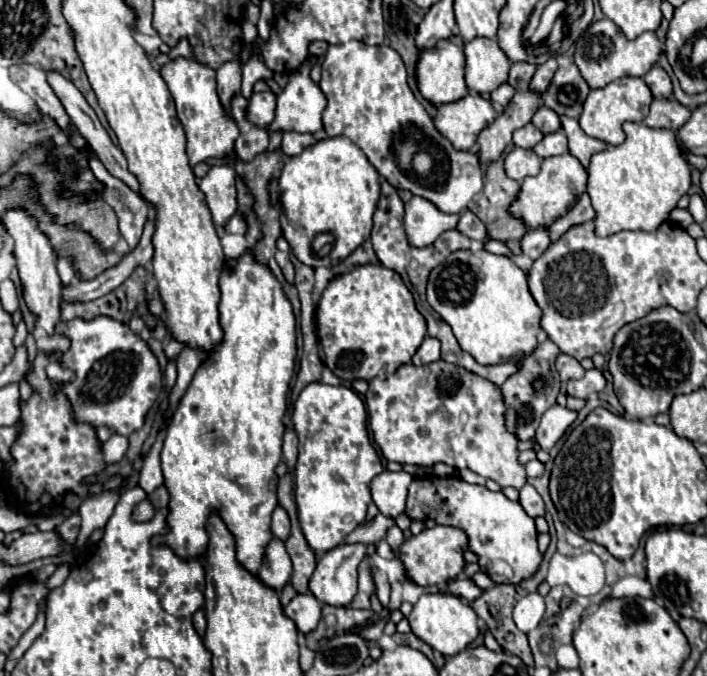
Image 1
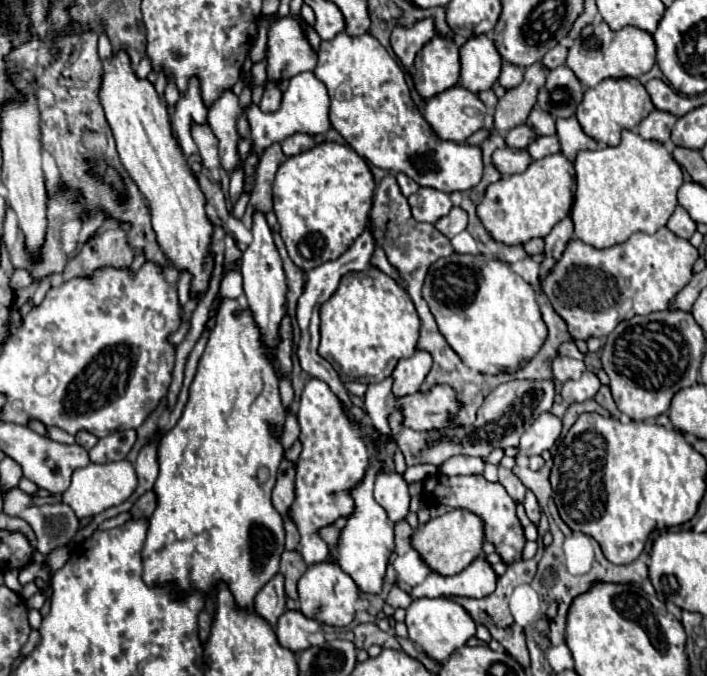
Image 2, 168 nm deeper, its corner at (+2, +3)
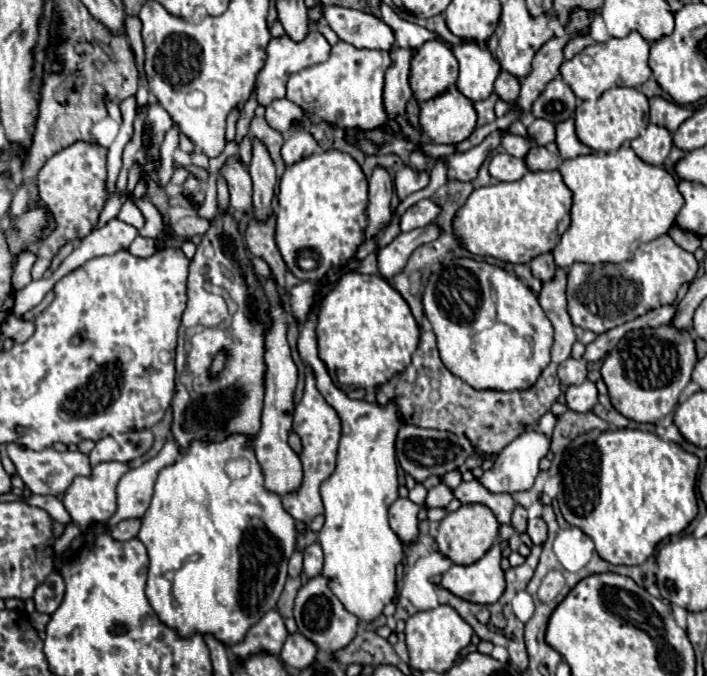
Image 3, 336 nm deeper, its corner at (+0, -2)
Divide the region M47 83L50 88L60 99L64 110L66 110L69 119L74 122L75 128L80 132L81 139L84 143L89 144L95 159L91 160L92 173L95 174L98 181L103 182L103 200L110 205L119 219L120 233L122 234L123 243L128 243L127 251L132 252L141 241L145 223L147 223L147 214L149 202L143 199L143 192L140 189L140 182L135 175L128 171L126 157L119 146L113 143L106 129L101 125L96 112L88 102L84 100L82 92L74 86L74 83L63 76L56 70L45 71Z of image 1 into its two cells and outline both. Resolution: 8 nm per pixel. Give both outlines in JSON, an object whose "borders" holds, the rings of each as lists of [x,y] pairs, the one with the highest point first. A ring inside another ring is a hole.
{"borders":[[[[48,70],[45,71],[45,73],[48,85],[50,85],[50,88],[56,97],[62,102],[69,119],[74,122],[75,128],[80,132],[82,141],[89,144],[93,154],[95,154],[95,158],[98,158],[101,161],[101,165],[104,165],[106,171],[108,171],[112,177],[116,177],[116,180],[122,181],[122,183],[126,184],[126,186],[132,189],[133,192],[143,196],[143,192],[140,189],[140,182],[138,182],[135,175],[132,175],[132,173],[128,171],[124,153],[122,153],[119,146],[113,143],[113,140],[109,137],[106,129],[101,125],[94,109],[92,109],[92,107],[88,105],[88,102],[84,100],[82,92],[74,86],[74,83],[72,83],[70,79],[64,77],[60,72],[56,70]]],[[[98,158],[91,160],[91,168],[96,179],[105,185],[103,200],[118,216],[123,243],[128,243],[127,251],[134,251],[141,241],[145,223],[147,223],[149,202],[145,201],[143,196],[133,192],[122,181],[112,177]]]]}

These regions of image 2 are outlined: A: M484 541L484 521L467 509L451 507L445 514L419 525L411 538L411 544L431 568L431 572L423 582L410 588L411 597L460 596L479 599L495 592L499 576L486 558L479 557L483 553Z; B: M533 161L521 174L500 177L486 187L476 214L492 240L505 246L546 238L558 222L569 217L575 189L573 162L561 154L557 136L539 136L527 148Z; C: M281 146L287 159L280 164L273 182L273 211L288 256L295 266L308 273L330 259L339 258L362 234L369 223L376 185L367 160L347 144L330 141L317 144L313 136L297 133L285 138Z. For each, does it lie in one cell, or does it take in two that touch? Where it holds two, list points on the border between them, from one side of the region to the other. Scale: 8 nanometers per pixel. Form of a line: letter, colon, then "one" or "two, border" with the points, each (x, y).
A: two, border (479, 557), (475, 557), (460, 571), (451, 575), (443, 575), (437, 571), (431, 571)
B: two, border (560, 153), (552, 153), (533, 160)
C: two, border (317, 144), (305, 151), (287, 157)

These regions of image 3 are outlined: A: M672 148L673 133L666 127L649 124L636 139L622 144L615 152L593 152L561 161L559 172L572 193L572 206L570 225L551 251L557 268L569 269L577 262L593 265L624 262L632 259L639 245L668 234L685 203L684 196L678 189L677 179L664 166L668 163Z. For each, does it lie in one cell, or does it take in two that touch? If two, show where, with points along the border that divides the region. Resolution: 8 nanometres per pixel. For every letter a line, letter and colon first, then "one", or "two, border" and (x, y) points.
A: two, border (629, 143), (629, 146), (644, 161), (663, 165)

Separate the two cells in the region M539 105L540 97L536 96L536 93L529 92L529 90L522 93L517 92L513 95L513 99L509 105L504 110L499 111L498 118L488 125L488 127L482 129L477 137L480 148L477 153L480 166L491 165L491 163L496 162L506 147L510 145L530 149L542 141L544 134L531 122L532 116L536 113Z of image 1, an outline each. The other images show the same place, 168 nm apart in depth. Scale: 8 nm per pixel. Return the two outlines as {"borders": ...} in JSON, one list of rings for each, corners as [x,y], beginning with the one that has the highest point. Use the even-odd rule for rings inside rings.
{"borders":[[[[529,90],[513,95],[509,105],[499,111],[498,118],[477,137],[480,166],[491,165],[499,159],[506,147],[512,145],[514,131],[531,123],[539,105],[540,97]]],[[[531,122],[514,131],[512,145],[513,147],[530,149],[542,141],[542,138],[544,138],[542,131]]]]}

